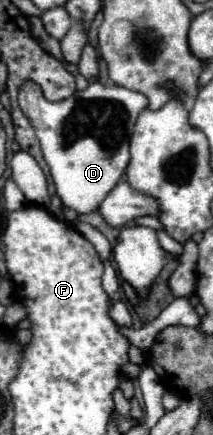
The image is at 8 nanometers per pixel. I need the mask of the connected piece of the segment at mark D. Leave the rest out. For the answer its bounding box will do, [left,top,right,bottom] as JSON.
[18,82,148,214]

